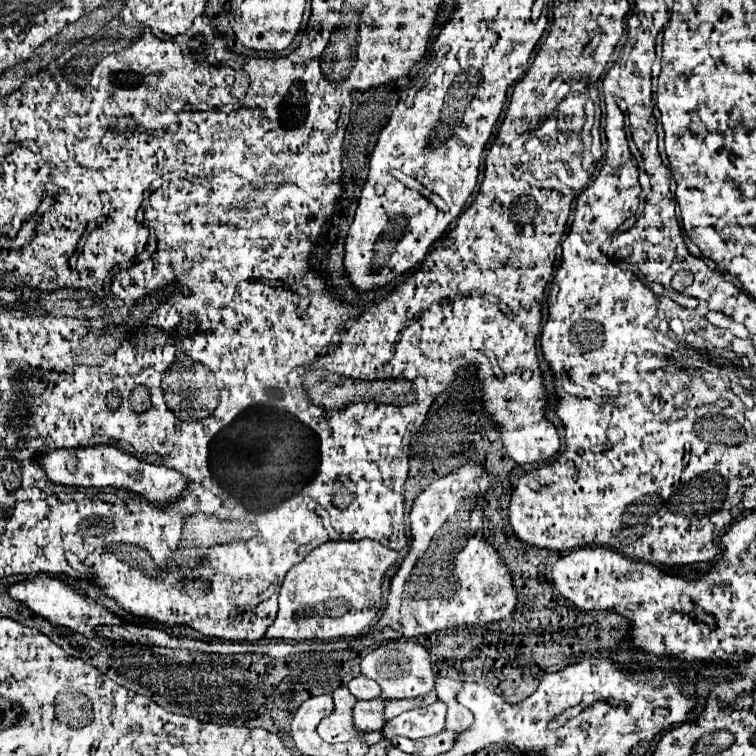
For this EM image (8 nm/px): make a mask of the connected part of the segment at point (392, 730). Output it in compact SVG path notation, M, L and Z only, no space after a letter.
M441 701L405 711L403 715L397 715L393 721L389 721L383 727L383 737L391 739L395 735L409 737L409 739L421 739L429 735L437 735L445 729L445 705Z

